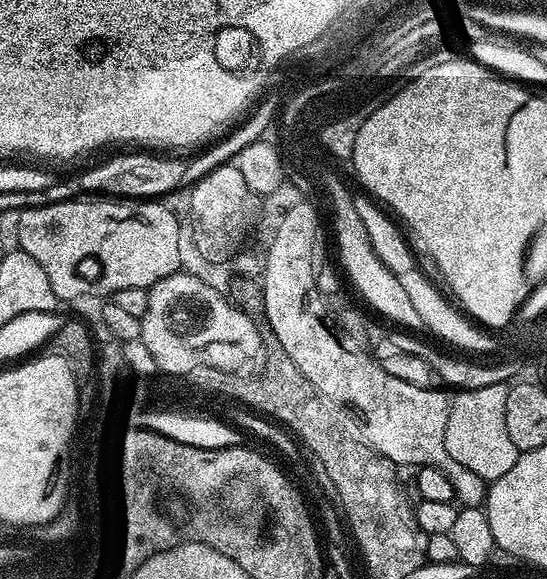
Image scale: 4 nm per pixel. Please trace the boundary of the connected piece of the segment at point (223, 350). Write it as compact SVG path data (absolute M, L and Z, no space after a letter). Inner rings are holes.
M177 273L158 281L147 288L148 308L140 324L144 327L144 344L154 351L159 362L171 371L186 371L196 363L215 363L221 368L236 368L237 363L246 360L248 354L256 353L259 338L258 323L252 320L242 308L238 308L223 290L211 288L199 274Z

